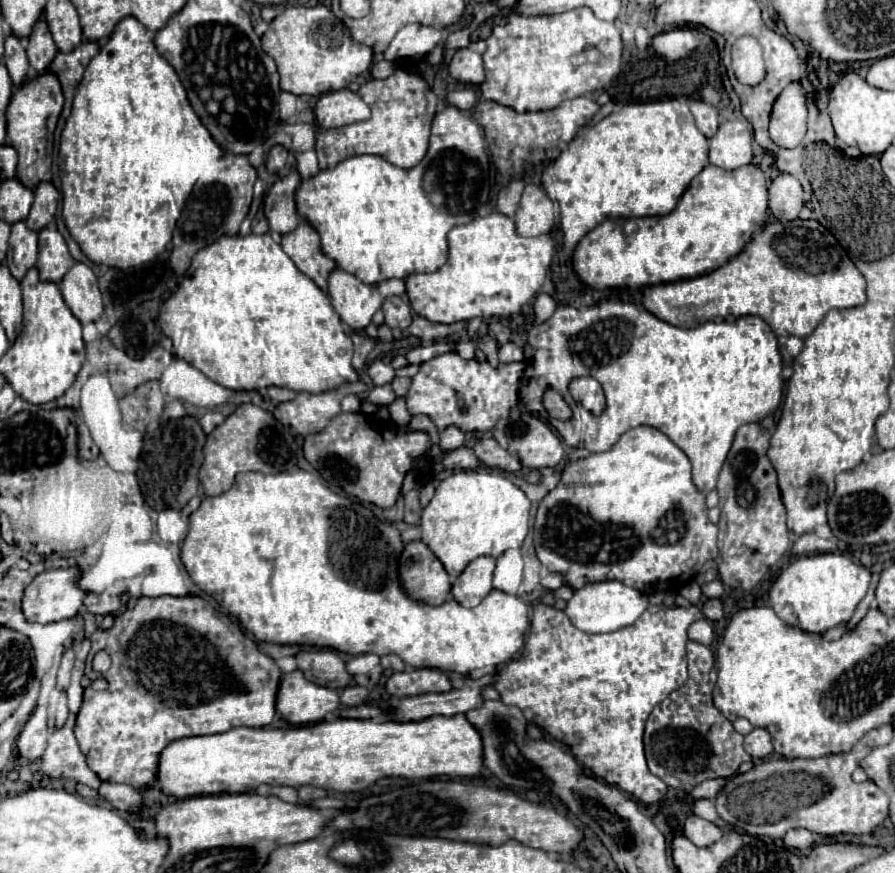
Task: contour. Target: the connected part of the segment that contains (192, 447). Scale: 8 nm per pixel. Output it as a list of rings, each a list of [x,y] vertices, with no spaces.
[[[182,416],[178,420],[168,420],[160,430],[146,434],[146,444],[140,454],[138,484],[142,490],[144,504],[162,510],[180,510],[192,496],[198,494],[198,468],[202,466],[202,448],[206,444],[206,434],[196,418]]]

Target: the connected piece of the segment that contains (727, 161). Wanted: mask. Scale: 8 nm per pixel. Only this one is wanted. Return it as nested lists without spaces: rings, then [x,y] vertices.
[[[726,120],[710,138],[710,164],[736,170],[752,160],[752,132],[748,122]]]

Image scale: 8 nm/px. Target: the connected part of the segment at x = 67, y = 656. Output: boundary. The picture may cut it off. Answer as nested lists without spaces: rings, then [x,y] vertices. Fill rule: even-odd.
[[[66,650],[64,656],[62,656],[62,662],[60,662],[58,682],[56,682],[56,686],[58,686],[60,690],[68,688],[68,684],[70,684],[70,672],[72,672],[72,666],[74,666],[74,650]]]

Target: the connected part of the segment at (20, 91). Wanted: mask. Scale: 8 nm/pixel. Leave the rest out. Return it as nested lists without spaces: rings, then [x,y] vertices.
[[[52,72],[40,74],[34,82],[28,82],[20,88],[16,88],[6,118],[8,118],[8,144],[14,144],[14,148],[18,150],[20,162],[16,168],[16,178],[22,180],[22,184],[26,184],[26,188],[34,190],[38,186],[38,182],[46,182],[50,178],[50,166],[52,166],[52,158],[46,152],[44,146],[44,136],[46,136],[46,122],[52,114],[60,114],[64,104],[64,96],[62,96],[62,88],[58,84],[58,78]]]

